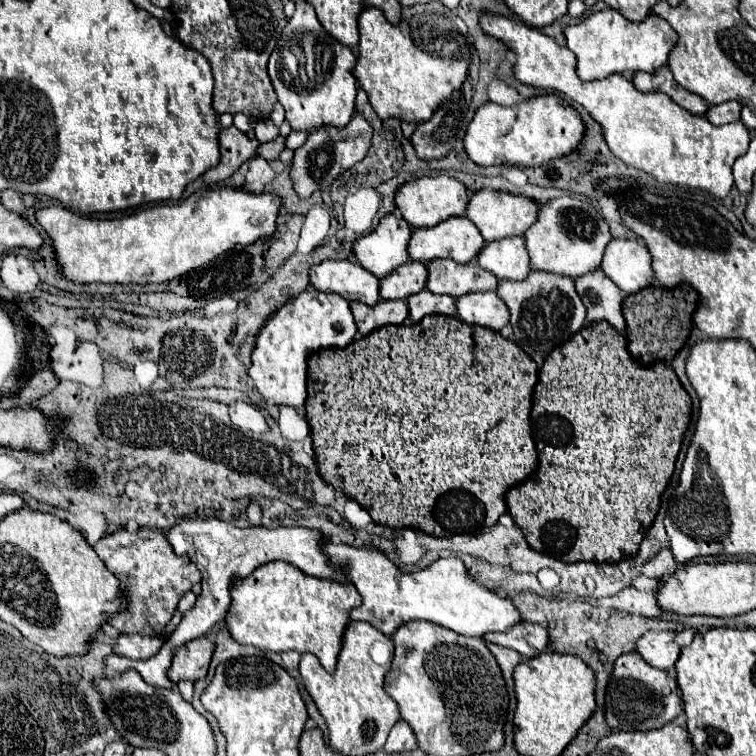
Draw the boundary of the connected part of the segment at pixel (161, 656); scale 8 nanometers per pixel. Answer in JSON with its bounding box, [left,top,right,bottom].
[105,518,347,688]

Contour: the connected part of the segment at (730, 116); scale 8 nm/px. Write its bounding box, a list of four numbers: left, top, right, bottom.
[705,102,741,126]

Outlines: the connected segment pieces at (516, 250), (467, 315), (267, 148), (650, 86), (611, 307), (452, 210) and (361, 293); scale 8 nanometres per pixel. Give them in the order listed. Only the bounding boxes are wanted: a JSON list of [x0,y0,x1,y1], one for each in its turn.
[[477,238,531,280],[457,292,509,332],[257,136,285,162],[633,72,655,92],[575,270,625,334],[395,174,469,228],[309,260,379,304]]

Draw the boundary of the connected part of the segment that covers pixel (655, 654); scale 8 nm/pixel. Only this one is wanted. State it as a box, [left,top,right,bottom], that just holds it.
[635,632,679,670]

